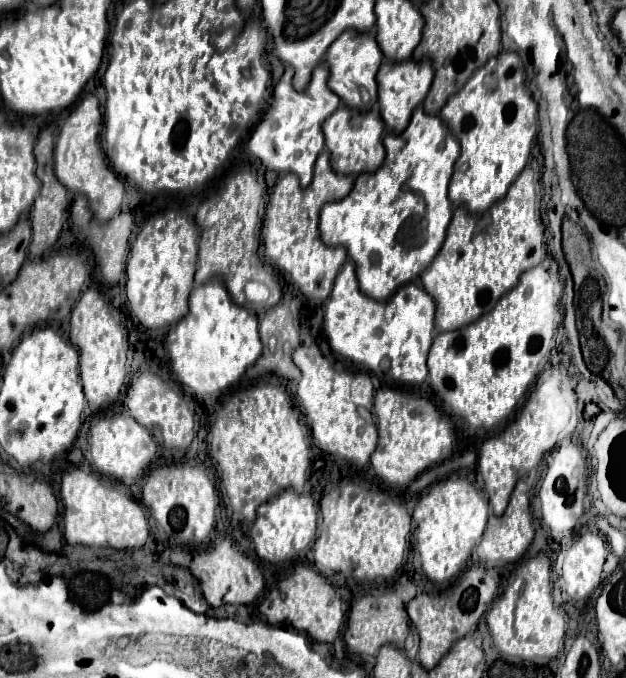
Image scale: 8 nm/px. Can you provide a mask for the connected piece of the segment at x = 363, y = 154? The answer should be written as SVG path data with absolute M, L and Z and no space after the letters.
M341 106L323 124L325 144L327 144L327 150L331 156L331 168L335 172L341 172L347 176L349 174L371 174L371 172L375 172L385 158L385 148L381 142L383 132L385 132L385 126L383 126L377 112L351 116L351 110L345 110L345 106Z

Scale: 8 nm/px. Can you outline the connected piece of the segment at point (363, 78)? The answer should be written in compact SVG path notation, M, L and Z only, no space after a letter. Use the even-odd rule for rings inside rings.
M345 32L341 34L327 50L327 56L325 56L325 62L329 66L329 80L327 80L327 86L343 100L343 104L351 110L365 110L365 108L371 108L375 102L377 102L377 70L381 66L381 54L377 54L377 42L373 38L373 32L369 34L359 34L359 32ZM359 86L367 88L367 92L371 94L371 104L365 106L361 102L361 96L359 96Z

